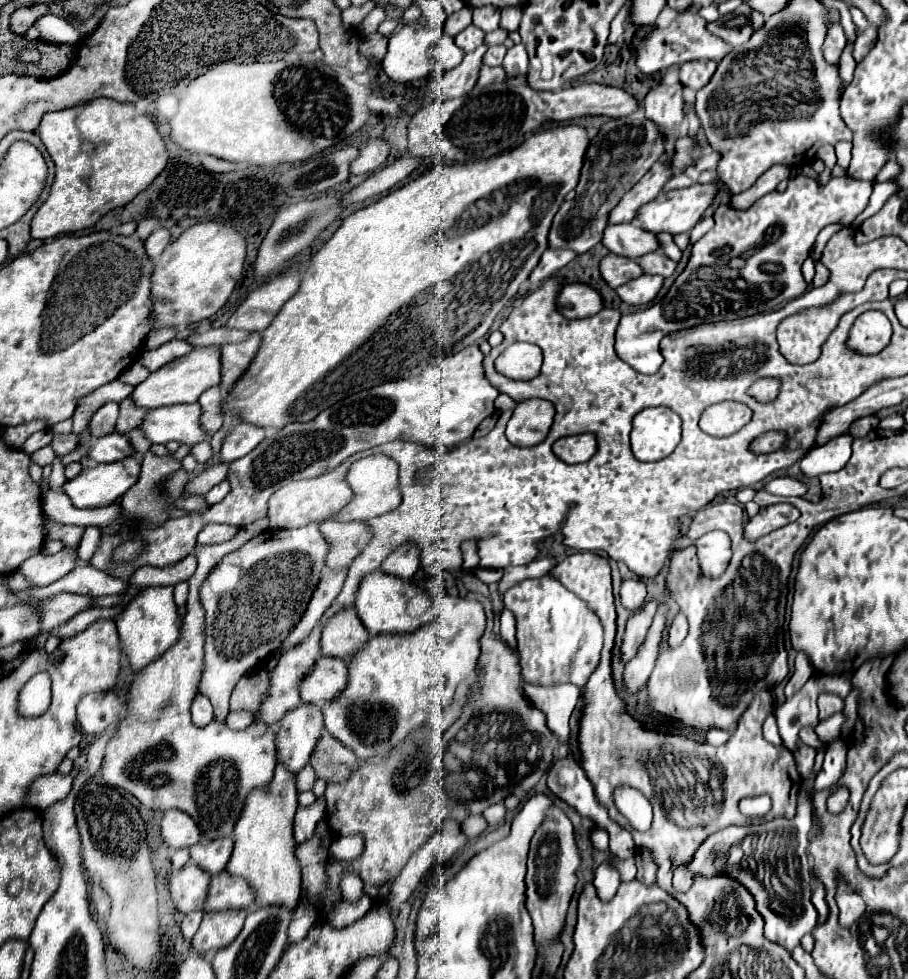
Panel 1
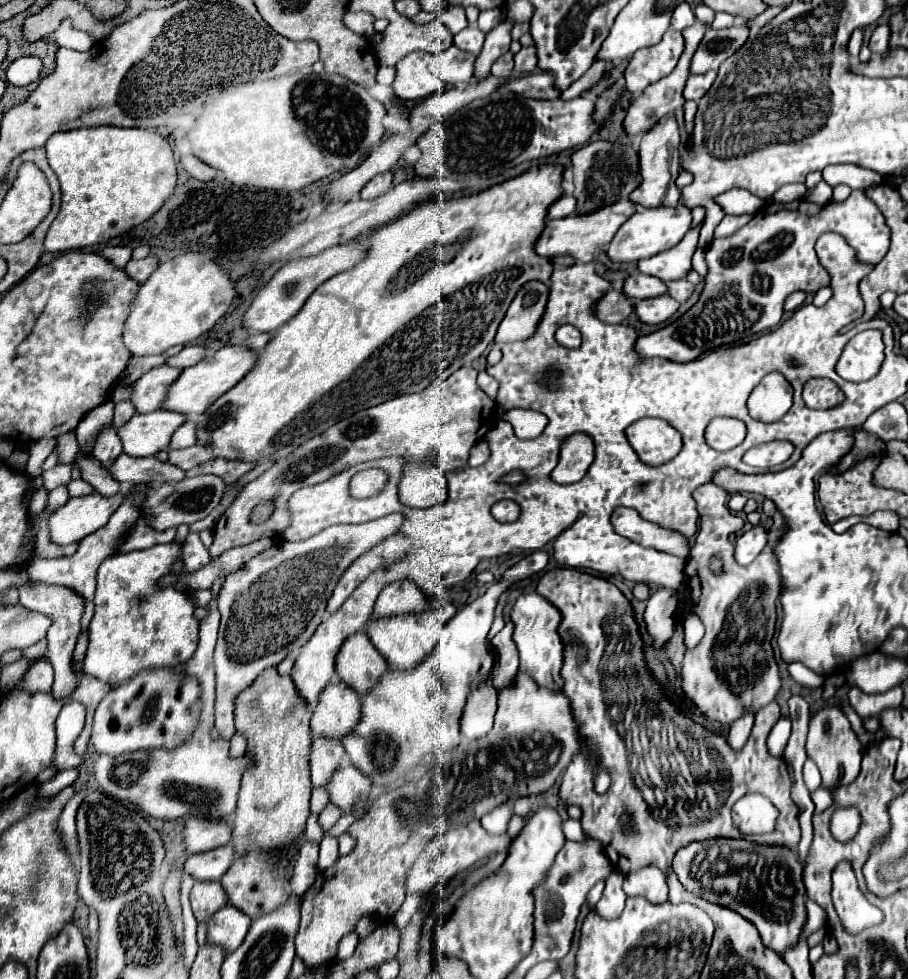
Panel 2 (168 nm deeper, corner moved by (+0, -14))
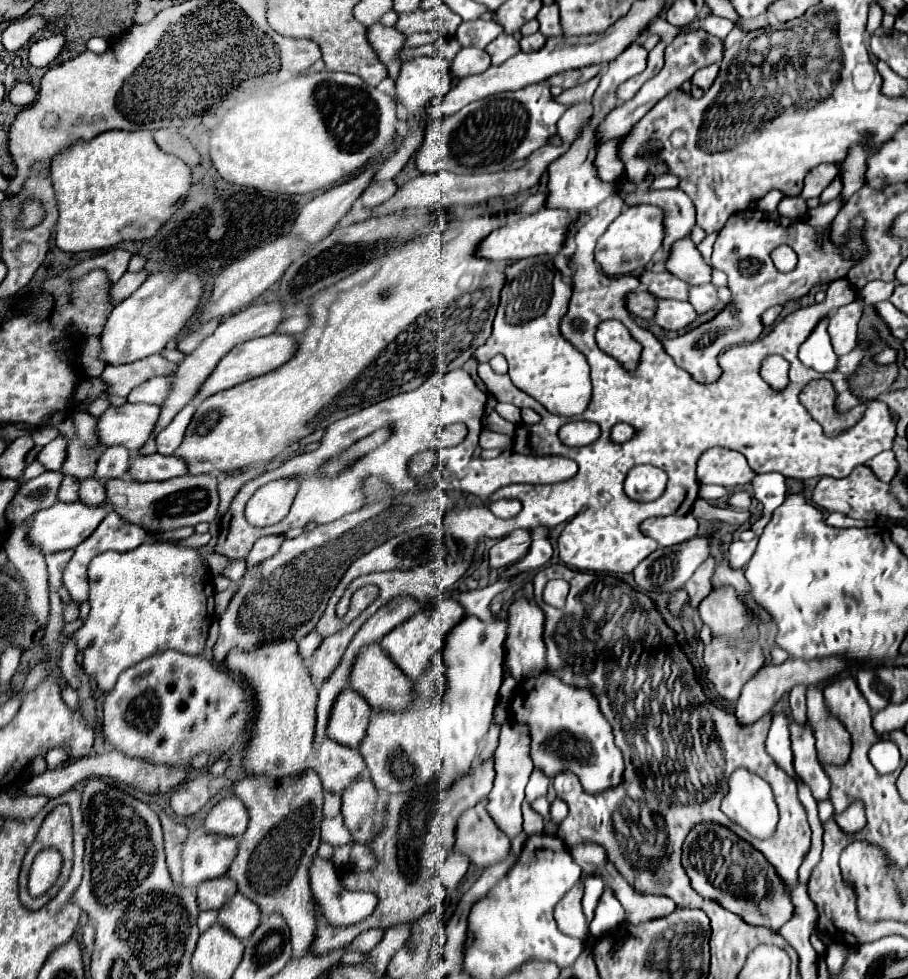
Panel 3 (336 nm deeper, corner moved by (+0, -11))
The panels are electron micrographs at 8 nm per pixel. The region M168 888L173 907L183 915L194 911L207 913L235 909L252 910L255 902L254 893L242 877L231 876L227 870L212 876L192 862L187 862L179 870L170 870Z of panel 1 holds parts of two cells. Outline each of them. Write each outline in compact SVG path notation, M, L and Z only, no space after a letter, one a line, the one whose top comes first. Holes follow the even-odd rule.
M192 862L179 870L170 870L168 888L173 907L183 915L203 911L212 877Z
M224 870L212 877L203 913L223 912L225 910L252 910L255 902L254 893L242 877L234 877Z

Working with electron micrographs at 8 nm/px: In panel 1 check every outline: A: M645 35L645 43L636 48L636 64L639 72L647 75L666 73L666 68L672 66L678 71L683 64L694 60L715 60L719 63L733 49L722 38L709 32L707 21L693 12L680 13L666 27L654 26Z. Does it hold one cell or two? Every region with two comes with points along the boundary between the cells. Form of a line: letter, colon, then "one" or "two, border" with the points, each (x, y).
A: one

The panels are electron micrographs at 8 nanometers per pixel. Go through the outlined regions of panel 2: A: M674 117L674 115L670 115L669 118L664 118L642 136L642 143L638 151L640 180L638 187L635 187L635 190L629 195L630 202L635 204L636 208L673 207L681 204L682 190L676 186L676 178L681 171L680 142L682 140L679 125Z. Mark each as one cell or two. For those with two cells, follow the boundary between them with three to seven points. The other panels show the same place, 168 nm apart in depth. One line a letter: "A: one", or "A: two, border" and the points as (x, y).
A: one

